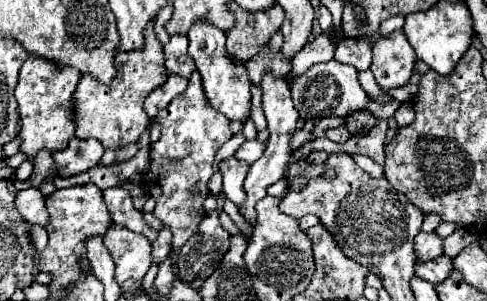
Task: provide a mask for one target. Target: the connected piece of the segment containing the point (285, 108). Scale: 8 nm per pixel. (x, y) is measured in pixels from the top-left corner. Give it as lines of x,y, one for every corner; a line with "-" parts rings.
266,74
262,78
262,110
264,110
264,116
266,116
266,122
268,122
268,132
270,132
270,138
266,142
266,150
264,154
250,166
250,172
248,172
248,178
244,180
244,190
246,190
246,202
244,202
244,210
240,210
240,214
244,218
250,220
250,224
256,222
256,208
254,204
258,200
262,200
266,196
266,188
274,182
278,182
282,176
284,176
284,170
290,162
290,156
292,156
292,150
290,150
290,140
296,132
296,122
298,122
298,112
294,110
294,104
292,104
292,96
290,96
290,88
284,86
284,80
282,78
274,78
272,74

